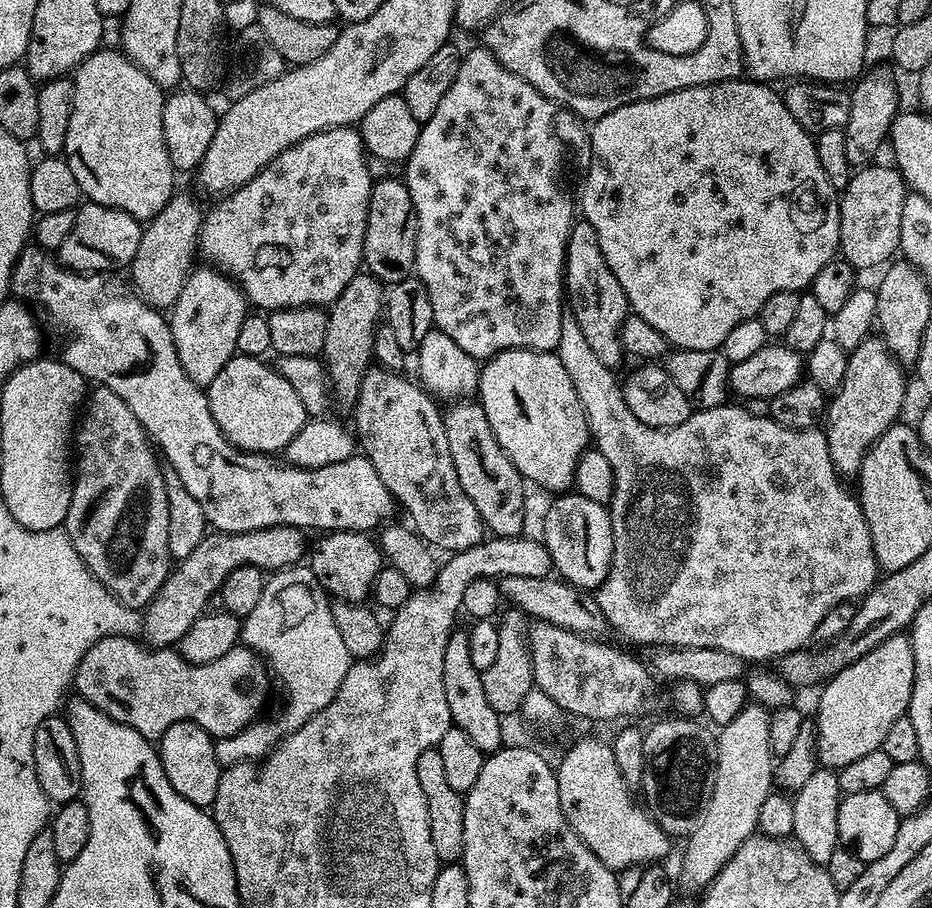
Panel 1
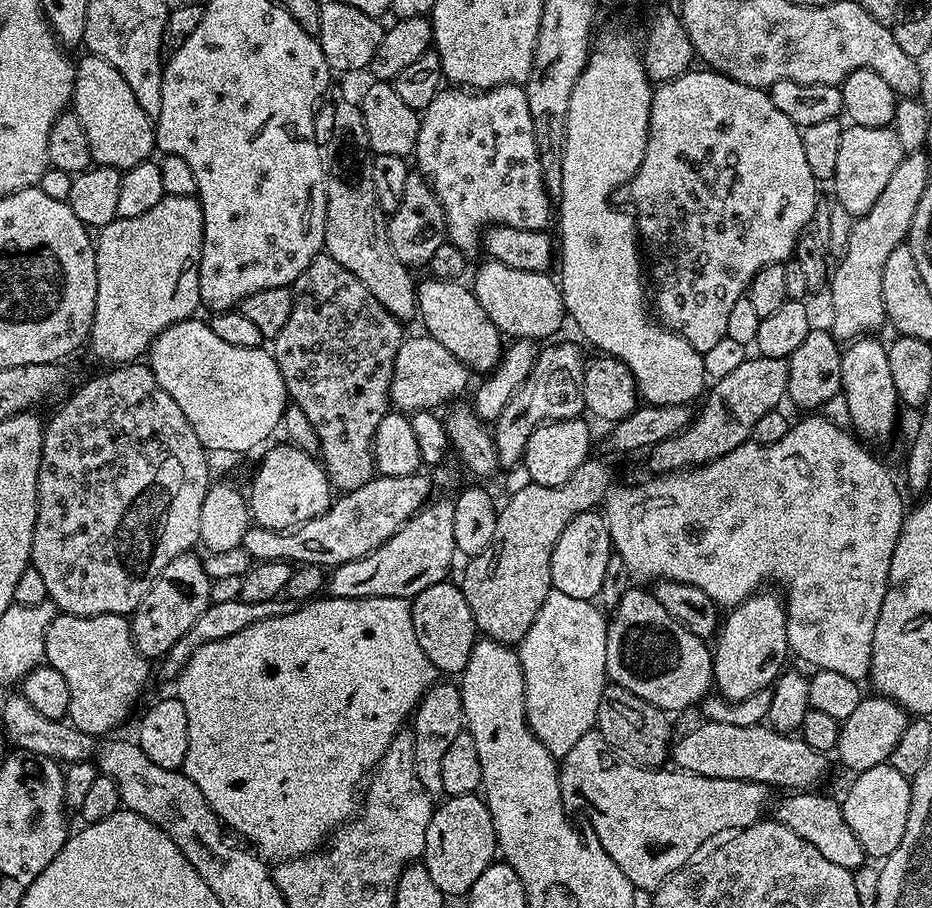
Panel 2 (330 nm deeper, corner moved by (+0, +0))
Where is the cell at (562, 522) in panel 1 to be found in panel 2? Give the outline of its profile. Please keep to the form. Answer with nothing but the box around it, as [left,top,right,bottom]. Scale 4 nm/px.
[550,510,613,601]

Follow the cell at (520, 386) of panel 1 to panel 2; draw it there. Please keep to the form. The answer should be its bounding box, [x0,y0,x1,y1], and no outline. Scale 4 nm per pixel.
[416,279,502,373]

